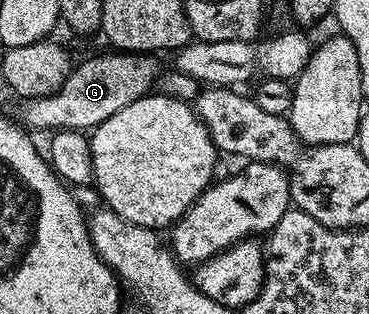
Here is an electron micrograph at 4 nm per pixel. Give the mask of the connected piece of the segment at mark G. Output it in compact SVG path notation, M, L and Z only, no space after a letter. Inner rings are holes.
M108 51L103 57L89 57L72 66L68 79L46 97L31 97L20 102L19 121L26 130L79 129L92 131L99 123L111 119L115 111L123 111L127 103L146 96L156 86L159 76L158 58L153 55Z

